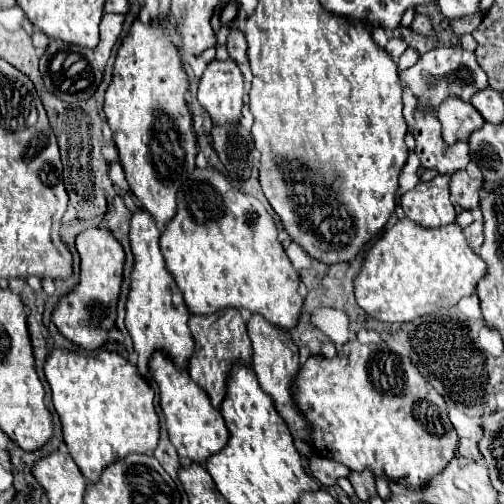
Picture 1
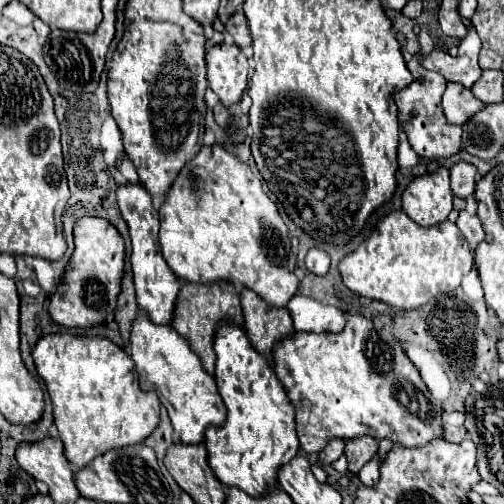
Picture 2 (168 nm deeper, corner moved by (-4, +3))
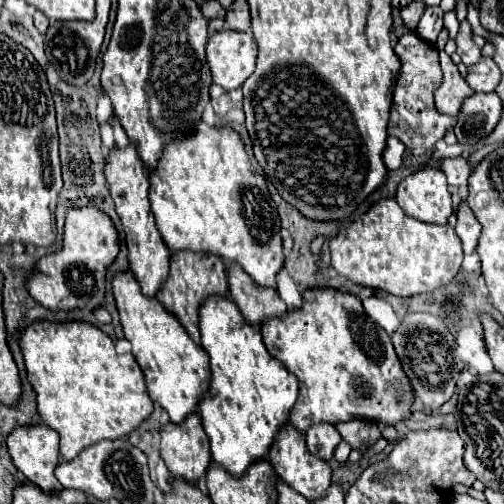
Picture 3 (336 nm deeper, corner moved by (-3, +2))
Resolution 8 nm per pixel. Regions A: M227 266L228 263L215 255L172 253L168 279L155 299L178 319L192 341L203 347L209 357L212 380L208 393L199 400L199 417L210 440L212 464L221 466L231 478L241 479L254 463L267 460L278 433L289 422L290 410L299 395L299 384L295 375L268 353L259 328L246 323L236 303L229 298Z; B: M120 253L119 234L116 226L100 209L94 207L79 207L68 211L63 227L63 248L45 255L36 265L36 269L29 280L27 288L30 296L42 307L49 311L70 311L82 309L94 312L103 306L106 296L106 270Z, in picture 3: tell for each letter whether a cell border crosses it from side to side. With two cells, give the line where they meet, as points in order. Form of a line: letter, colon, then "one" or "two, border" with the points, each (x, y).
A: two, border (228, 296), (210, 296), (199, 307), (198, 327), (201, 345)
B: one

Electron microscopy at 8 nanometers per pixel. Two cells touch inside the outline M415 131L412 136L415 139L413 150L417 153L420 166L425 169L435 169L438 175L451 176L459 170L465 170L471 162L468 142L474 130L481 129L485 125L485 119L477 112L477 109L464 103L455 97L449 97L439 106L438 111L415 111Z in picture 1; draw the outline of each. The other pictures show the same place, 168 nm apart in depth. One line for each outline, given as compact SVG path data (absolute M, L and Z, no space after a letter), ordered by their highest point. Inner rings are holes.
M455 97L443 101L435 114L441 123L441 134L446 145L468 143L474 130L481 129L486 123L473 105Z
M415 111L415 139L413 150L417 153L420 166L435 169L438 175L451 176L459 170L465 170L471 162L468 143L459 142L446 145L443 140L442 126L434 112Z

